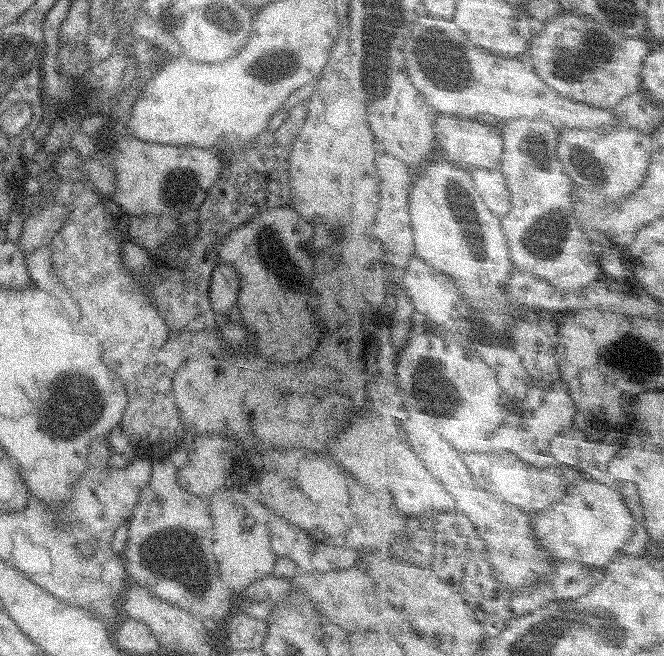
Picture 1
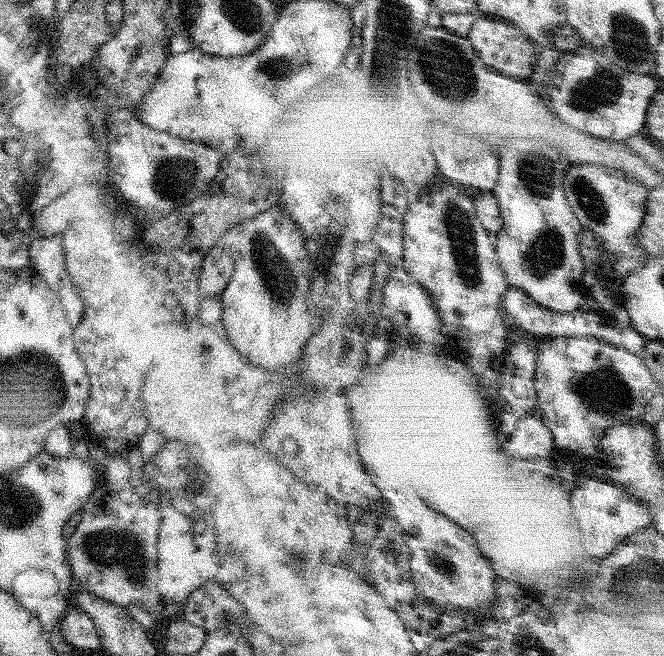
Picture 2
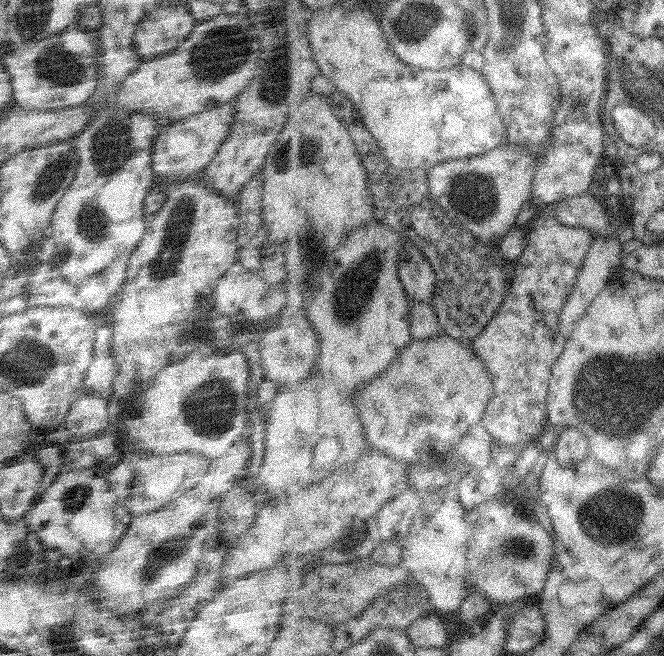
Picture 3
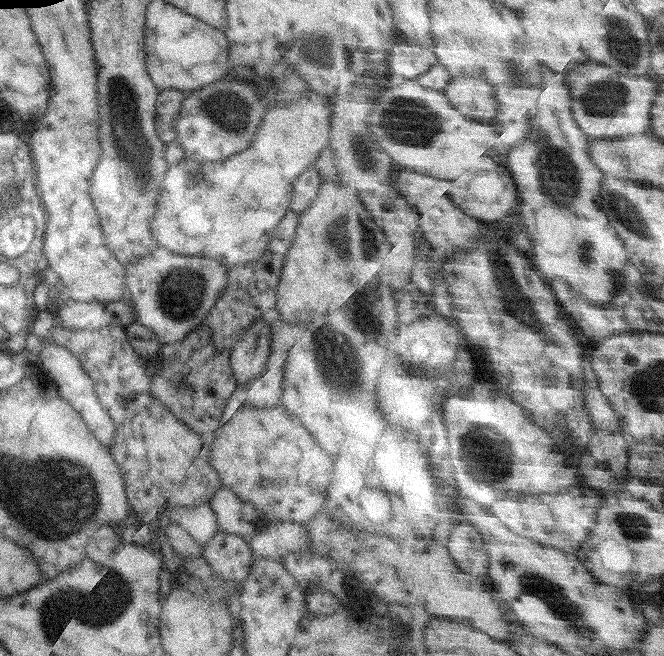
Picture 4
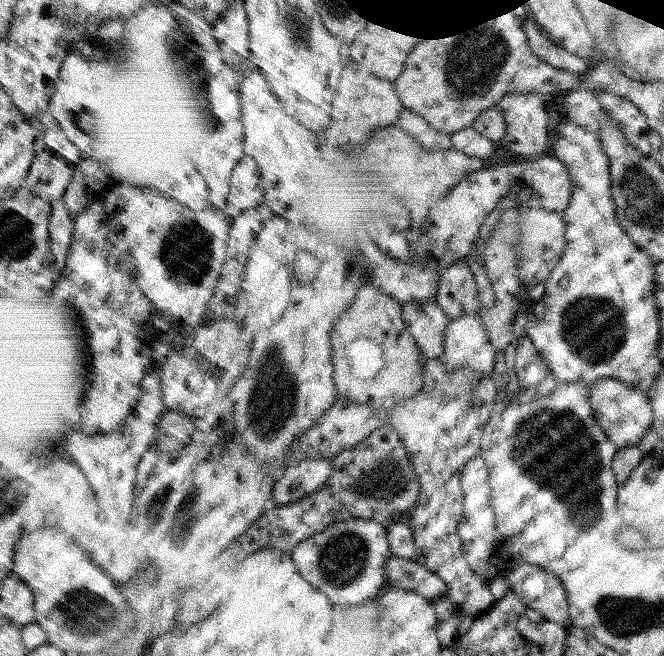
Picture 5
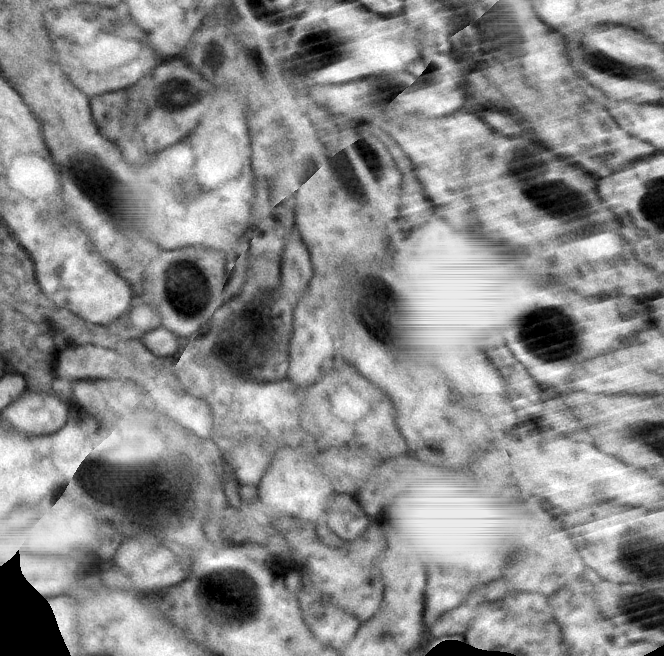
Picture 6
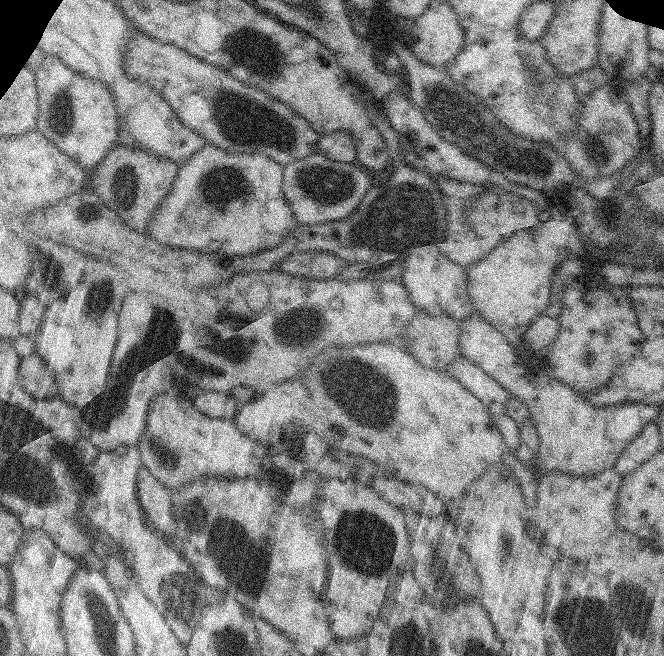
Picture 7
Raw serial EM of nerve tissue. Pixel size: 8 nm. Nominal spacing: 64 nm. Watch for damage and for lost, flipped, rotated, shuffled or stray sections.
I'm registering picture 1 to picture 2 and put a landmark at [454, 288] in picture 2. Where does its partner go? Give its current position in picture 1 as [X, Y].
[466, 271]

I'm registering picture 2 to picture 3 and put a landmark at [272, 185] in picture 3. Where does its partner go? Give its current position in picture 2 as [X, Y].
[374, 190]

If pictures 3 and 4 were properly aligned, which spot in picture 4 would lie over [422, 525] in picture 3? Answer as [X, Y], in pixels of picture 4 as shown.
[283, 586]

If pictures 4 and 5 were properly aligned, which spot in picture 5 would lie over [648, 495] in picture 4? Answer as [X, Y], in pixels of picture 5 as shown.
[65, 144]

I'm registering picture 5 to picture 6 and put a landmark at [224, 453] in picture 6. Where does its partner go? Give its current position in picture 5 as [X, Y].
[482, 424]

